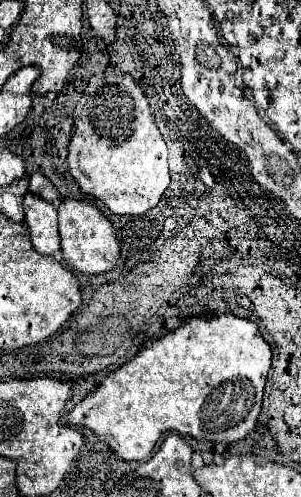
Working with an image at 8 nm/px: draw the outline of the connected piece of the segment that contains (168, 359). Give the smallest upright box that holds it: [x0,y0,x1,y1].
[66,313,272,461]

